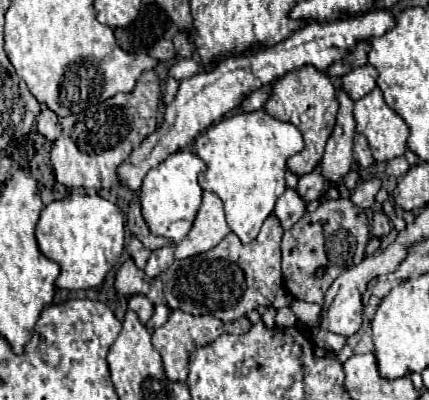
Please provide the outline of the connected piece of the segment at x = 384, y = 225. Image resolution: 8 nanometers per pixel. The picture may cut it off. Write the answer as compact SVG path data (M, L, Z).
M377 210L373 214L371 232L373 232L373 236L379 236L379 238L385 238L391 232L391 220L389 220L389 216L383 210Z

